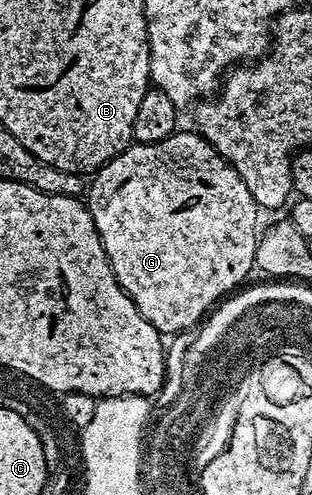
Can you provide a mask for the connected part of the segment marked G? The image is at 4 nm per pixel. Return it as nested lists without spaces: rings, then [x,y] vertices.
[[[177,130],[170,138],[153,144],[138,144],[135,142],[129,144],[114,159],[96,169],[91,177],[90,187],[86,192],[86,207],[89,214],[92,215],[94,226],[98,230],[100,241],[106,250],[108,261],[112,263],[112,269],[122,286],[122,290],[126,290],[126,294],[134,302],[134,306],[138,306],[142,318],[146,318],[146,322],[150,322],[150,326],[157,328],[161,334],[184,332],[187,328],[192,327],[195,329],[213,311],[214,305],[223,301],[229,294],[235,293],[244,284],[242,282],[247,278],[248,271],[253,271],[256,262],[256,241],[258,239],[258,227],[256,228],[257,204],[251,197],[245,183],[242,182],[242,178],[239,177],[238,172],[234,170],[231,162],[224,160],[216,152],[215,146],[208,144],[207,140],[195,130],[189,130],[189,132]]]

